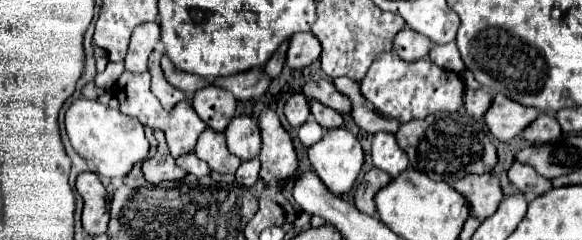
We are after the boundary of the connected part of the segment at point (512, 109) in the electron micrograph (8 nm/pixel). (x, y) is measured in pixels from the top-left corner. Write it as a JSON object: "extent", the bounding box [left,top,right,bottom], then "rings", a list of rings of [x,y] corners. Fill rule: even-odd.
{"extent":[484,93,538,141],"rings":[[[498,93],[494,97],[492,107],[484,115],[484,121],[496,139],[510,141],[516,135],[520,135],[538,115],[538,109],[520,105],[514,99],[506,99],[506,95]]]}

